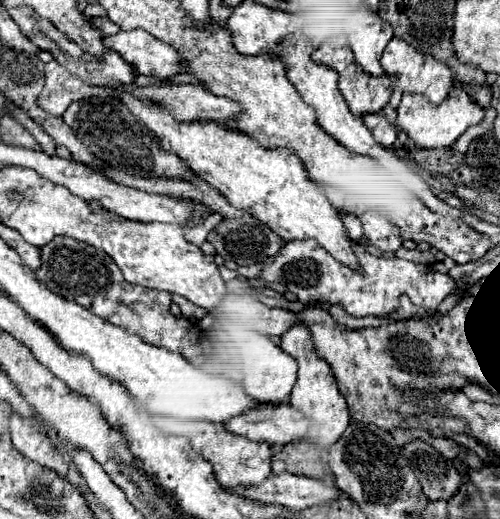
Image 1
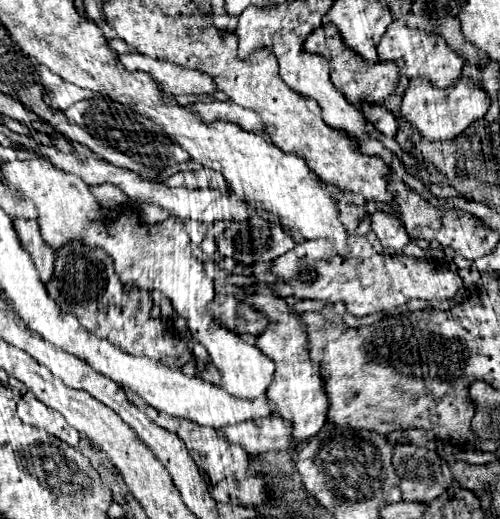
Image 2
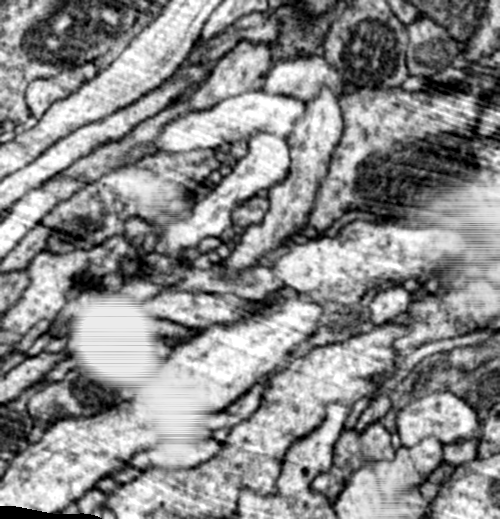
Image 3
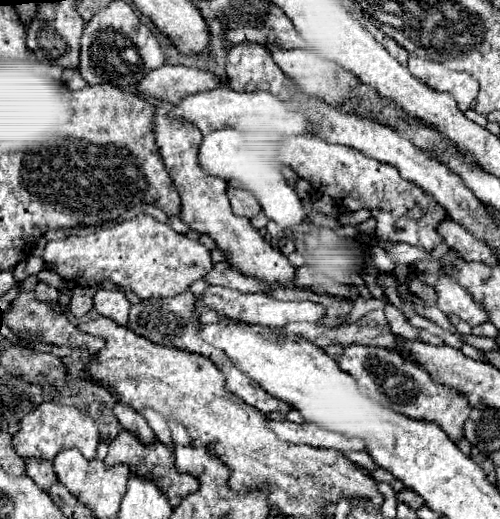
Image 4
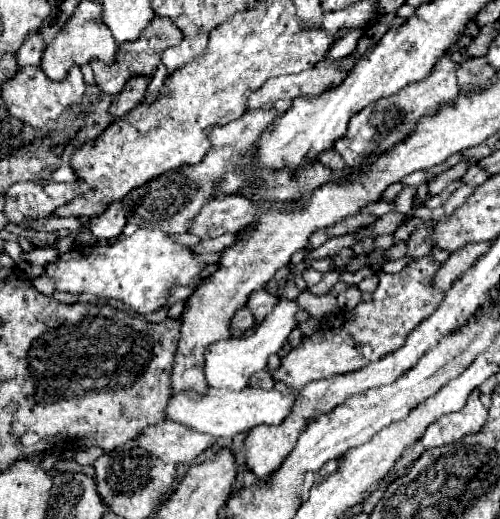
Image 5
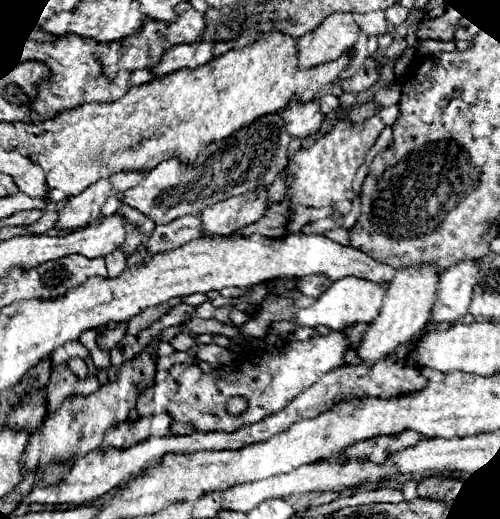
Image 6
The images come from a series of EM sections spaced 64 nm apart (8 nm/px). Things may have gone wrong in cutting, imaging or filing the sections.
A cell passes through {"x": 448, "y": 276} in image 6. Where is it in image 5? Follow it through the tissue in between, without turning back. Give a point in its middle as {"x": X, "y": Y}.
{"x": 174, "y": 443}

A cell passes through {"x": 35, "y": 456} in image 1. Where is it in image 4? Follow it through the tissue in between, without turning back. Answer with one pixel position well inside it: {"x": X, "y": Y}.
{"x": 464, "y": 87}

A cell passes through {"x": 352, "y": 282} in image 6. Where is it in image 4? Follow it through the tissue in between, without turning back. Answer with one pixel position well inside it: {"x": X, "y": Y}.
{"x": 224, "y": 152}

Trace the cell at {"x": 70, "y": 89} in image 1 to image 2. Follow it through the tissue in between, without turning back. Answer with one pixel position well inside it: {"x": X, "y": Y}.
{"x": 59, "y": 93}

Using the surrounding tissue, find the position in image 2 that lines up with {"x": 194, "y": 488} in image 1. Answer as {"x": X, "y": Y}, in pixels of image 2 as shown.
{"x": 189, "y": 487}

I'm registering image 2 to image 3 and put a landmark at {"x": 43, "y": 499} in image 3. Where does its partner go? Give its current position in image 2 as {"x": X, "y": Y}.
{"x": 52, "y": 6}

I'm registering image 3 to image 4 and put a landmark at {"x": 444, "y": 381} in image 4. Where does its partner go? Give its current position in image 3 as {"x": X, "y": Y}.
{"x": 51, "y": 381}

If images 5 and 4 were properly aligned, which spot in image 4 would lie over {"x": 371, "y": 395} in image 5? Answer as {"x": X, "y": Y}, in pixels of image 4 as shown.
{"x": 361, "y": 116}

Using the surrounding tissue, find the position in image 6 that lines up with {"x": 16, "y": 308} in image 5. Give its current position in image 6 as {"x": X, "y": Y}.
{"x": 428, "y": 106}

